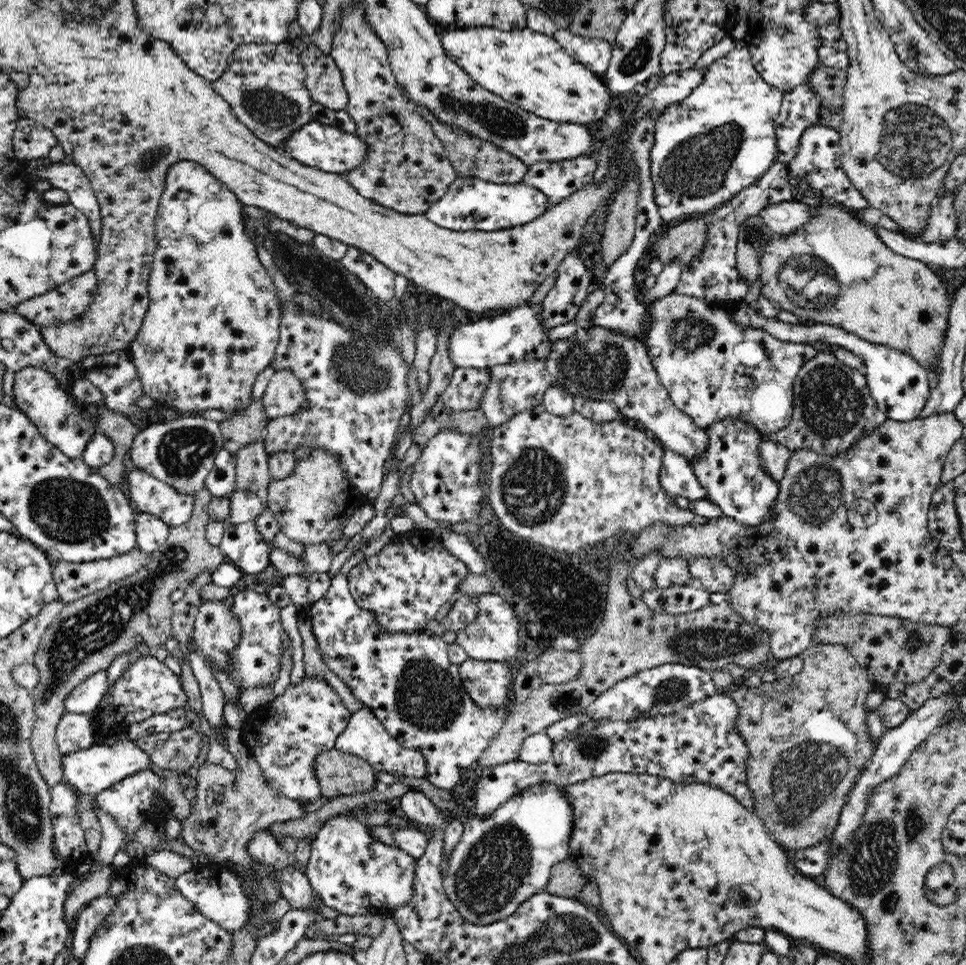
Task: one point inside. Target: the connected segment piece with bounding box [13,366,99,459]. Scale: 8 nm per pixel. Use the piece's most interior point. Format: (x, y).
(37, 393)

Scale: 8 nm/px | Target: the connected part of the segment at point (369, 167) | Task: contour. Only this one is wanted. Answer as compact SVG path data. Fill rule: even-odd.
M362 2L344 8L340 23L342 24L338 26L332 40L331 56L341 71L344 87L348 91L348 106L345 111L356 121L357 130L354 134L369 144L364 162L344 176L366 198L400 214L422 215L446 194L448 187L458 177L456 169L452 166L442 142L434 135L430 123L418 113L420 107L397 84L390 67L388 49L370 27Z

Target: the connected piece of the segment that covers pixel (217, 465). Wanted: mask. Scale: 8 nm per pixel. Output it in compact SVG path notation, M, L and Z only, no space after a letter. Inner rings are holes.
M225 447L219 450L206 478L205 487L213 496L228 496L236 491L235 457Z

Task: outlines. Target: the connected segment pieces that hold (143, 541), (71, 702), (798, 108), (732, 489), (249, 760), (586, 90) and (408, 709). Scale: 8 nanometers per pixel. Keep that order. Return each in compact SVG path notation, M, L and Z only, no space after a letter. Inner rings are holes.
M138 512L135 531L138 549L152 553L166 543L169 527L156 516Z
M100 671L83 680L64 700L65 711L88 714L99 707L110 686L108 671Z
M807 82L794 87L790 92L783 93L780 112L778 116L774 118L774 128L778 146L776 157L777 165L781 170L789 165L791 158L797 153L797 148L800 146L800 138L802 138L802 134L804 134L807 126L824 123L824 125L838 131L842 121L843 116L841 112L826 112L823 109L819 96L810 88Z
M724 418L714 422L712 426L705 429L708 433L708 448L702 452L702 456L694 458L690 466L694 469L694 474L701 482L701 486L706 488L709 500L716 504L722 513L734 519L734 521L746 526L760 526L768 523L775 516L775 505L779 496L779 484L764 472L761 458L759 457L759 446L764 440L764 436L753 426L739 418Z
M227 725L222 726L226 747L236 758L238 770L230 771L223 766L205 762L197 772L196 788L194 789L196 791L196 801L191 806L190 816L180 820L180 825L182 825L183 842L194 851L202 852L206 860L209 859L218 863L231 861L238 866L252 868L252 859L246 850L248 839L251 839L251 836L258 829L266 829L274 823L300 818L306 815L310 808L280 794L268 784L262 769L256 763L256 759L250 755L246 745L242 742L241 733L241 730L232 729Z
M451 27L450 30L444 30L441 41L447 56L470 75L475 83L540 118L588 126L592 122L604 119L606 112L617 103L618 96L608 90L601 76L579 64L553 37L533 32L528 28L506 32L486 27L454 27L453 30Z
M336 575L331 580L331 585L327 590L325 597L318 602L307 603L301 609L301 614L312 621L313 634L315 639L319 643L320 653L325 660L328 667L338 675L338 678L342 679L350 688L358 700L361 700L366 707L370 707L374 711L374 715L378 717L378 720L383 724L383 727L400 743L403 747L409 749L415 749L420 752L420 755L426 759L427 774L426 778L438 788L452 789L457 784L460 784L462 778L462 770L466 770L473 762L476 762L480 757L480 754L488 746L488 743L493 739L493 736L498 734L500 728L502 728L506 716L506 706L498 705L497 707L480 708L474 699L468 695L468 691L463 686L463 682L459 673L459 665L452 664L450 662L447 648L448 643L444 642L442 637L438 635L430 635L424 630L414 630L414 632L382 632L378 629L378 623L374 619L374 614L360 608L356 601L353 599L353 593L349 589L350 585L348 577L345 575Z

